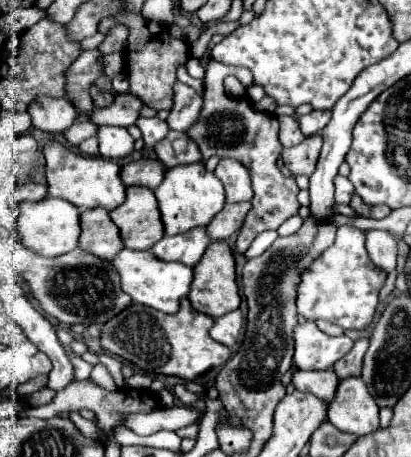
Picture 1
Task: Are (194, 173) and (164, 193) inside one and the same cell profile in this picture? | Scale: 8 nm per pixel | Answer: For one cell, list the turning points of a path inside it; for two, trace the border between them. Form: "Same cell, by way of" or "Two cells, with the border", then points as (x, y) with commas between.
Same cell, by way of (175, 177)

